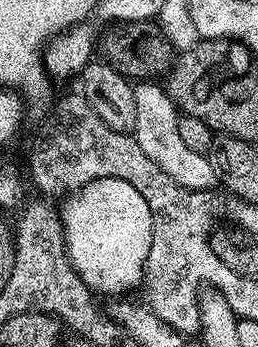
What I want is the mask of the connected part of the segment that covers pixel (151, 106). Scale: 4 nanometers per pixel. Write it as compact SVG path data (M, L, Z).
M139 82L134 85L133 106L137 106L137 114L133 135L137 146L141 146L144 154L153 162L157 162L157 166L181 187L196 190L214 189L217 184L215 167L204 153L189 150L189 146L185 146L181 134L177 134L177 122L181 113L167 95L166 89L160 85L158 88L157 85L155 82Z

